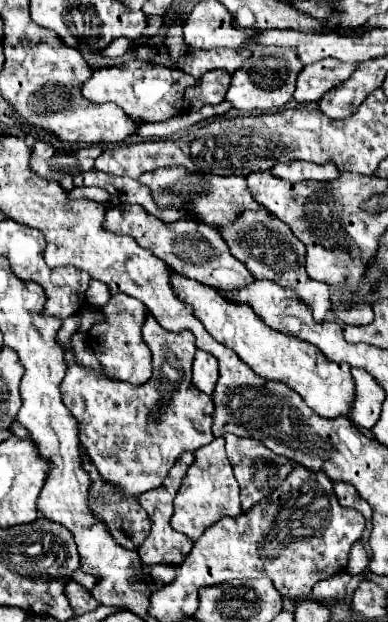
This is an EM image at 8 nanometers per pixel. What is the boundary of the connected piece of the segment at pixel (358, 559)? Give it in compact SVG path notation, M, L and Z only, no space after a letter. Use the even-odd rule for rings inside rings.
M357 542L357 546L351 548L351 554L349 554L349 566L347 566L347 572L349 574L361 574L365 572L369 566L369 556L363 548L361 542Z

